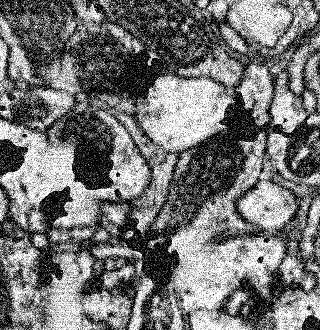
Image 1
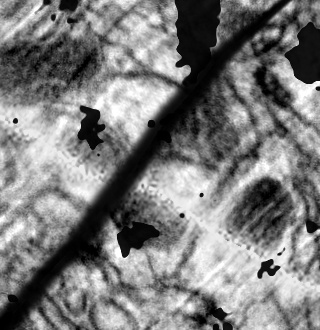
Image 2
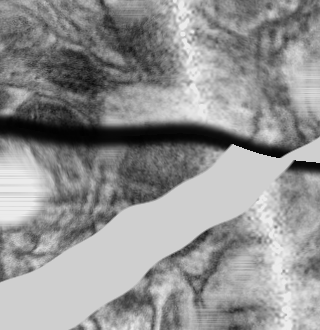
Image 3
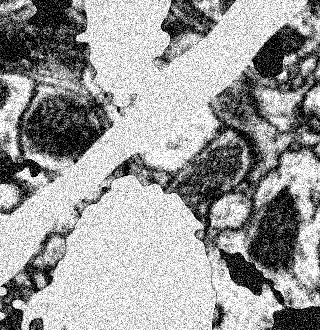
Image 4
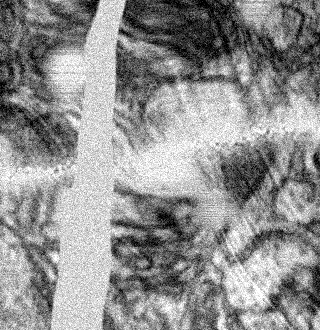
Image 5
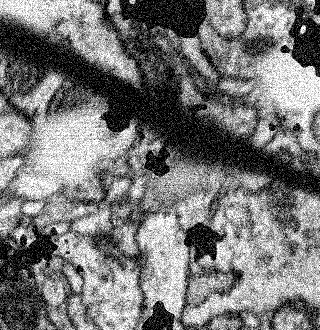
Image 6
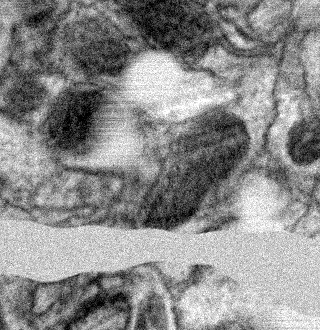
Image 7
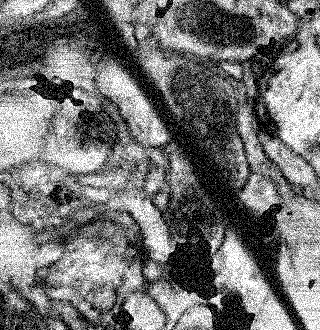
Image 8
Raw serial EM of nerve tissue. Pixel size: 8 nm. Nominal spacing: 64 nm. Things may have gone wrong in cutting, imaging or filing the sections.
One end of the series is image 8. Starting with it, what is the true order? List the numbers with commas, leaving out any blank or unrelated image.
8, 2, 4, 6, 3, 7, 1, 5

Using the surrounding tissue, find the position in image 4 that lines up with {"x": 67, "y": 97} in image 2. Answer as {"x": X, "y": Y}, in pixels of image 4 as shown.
{"x": 45, "y": 70}

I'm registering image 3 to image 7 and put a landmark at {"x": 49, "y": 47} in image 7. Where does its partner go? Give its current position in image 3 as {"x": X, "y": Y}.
{"x": 28, "y": 70}

